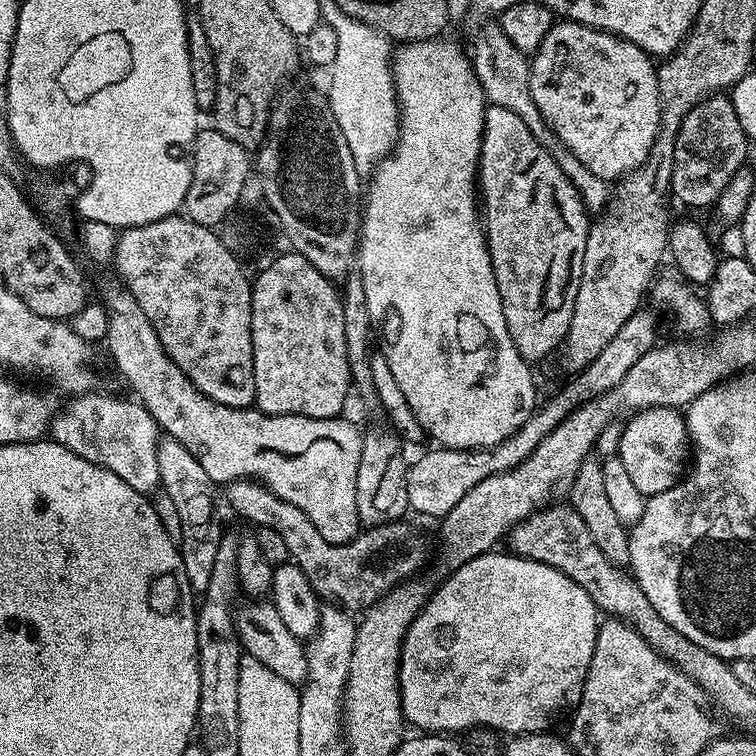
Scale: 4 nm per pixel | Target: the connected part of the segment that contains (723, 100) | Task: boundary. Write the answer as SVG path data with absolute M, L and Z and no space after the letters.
M713 94L698 102L682 118L676 135L672 159L670 192L692 208L711 209L716 199L726 190L730 178L739 168L745 167L750 141L738 122L731 95Z

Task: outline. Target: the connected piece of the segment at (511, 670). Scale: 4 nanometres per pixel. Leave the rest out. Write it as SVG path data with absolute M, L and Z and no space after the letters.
M493 550L483 556L468 560L462 567L455 569L452 576L441 588L437 587L424 603L422 611L416 615L414 622L404 635L404 645L400 651L400 701L404 719L413 729L424 734L463 734L477 726L491 728L497 734L527 734L529 732L548 732L551 724L569 710L575 709L582 698L590 658L594 658L594 642L598 627L598 609L596 603L566 574L534 562L525 556L509 554L507 551Z

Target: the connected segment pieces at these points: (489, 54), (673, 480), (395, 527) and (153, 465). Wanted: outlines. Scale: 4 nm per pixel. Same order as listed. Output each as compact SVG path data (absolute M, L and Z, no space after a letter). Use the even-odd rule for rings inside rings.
M492 22L488 24L476 36L476 45L470 48L470 59L472 68L476 71L482 90L484 91L485 101L489 105L502 106L512 110L526 122L530 128L530 133L541 143L546 151L551 152L553 158L562 166L566 178L578 190L585 208L589 213L596 214L601 210L607 209L610 199L609 181L598 178L598 174L590 174L574 154L564 144L561 144L559 138L548 129L548 124L542 118L538 106L534 106L534 94L530 94L530 60L529 57L506 38L506 34L500 29L499 23ZM600 208L600 209L599 209Z
M646 408L635 413L626 423L618 454L630 478L634 478L634 486L638 486L645 498L670 490L680 483L690 460L690 437L684 412L678 408Z
M235 480L227 485L228 504L252 526L278 530L279 536L286 541L286 550L291 563L298 565L302 574L324 602L335 602L345 610L360 608L367 610L376 601L392 591L397 584L415 577L416 572L428 560L428 544L416 532L407 528L407 523L377 524L361 531L348 544L331 544L318 534L314 522L290 506L278 494L274 494L265 484L257 480Z
M93 390L84 393L83 396L73 396L71 400L67 401L52 419L51 439L74 450L74 454L86 458L86 462L94 462L98 466L118 474L118 478L122 478L122 482L128 483L129 486L134 486L134 490L145 494L155 493L161 487L158 470L158 446L162 433L159 425L144 409L143 404L133 402L131 399L129 399L130 401L119 400L116 396L99 396L98 393L99 391Z

